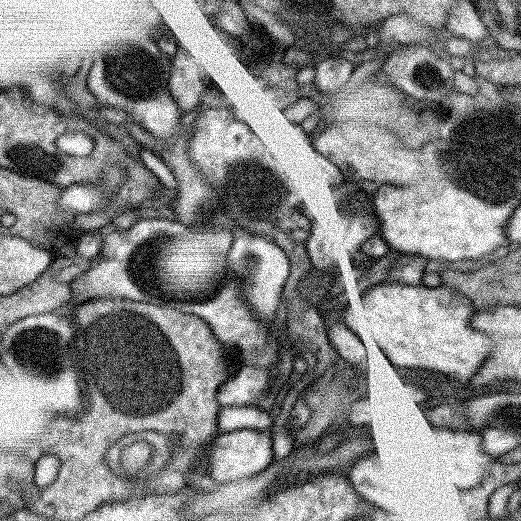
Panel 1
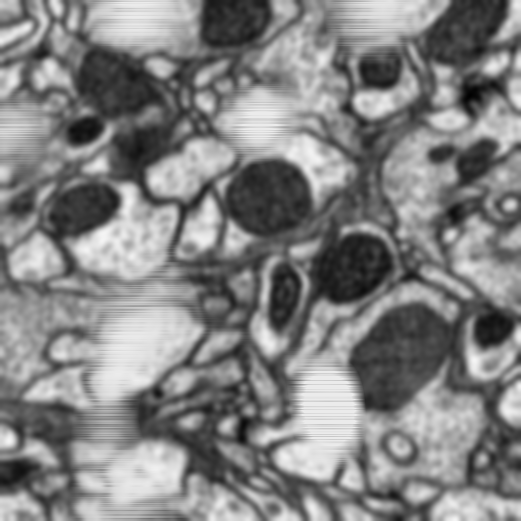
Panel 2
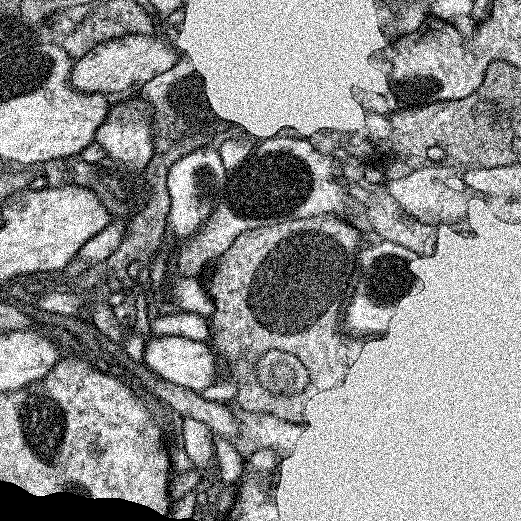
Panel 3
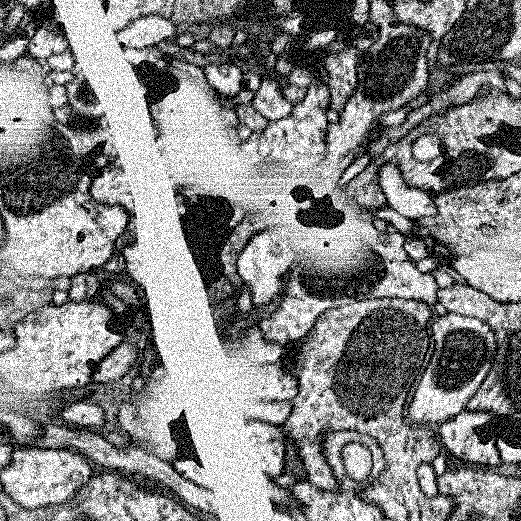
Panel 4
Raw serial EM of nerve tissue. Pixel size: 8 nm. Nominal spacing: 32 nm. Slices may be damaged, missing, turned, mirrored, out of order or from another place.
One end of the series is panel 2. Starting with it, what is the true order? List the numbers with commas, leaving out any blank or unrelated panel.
2, 3, 1, 4

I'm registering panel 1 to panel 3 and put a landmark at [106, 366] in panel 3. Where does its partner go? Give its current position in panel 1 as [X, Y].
[300, 475]

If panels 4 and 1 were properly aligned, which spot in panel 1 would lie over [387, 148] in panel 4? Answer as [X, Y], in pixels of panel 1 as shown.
[121, 144]

